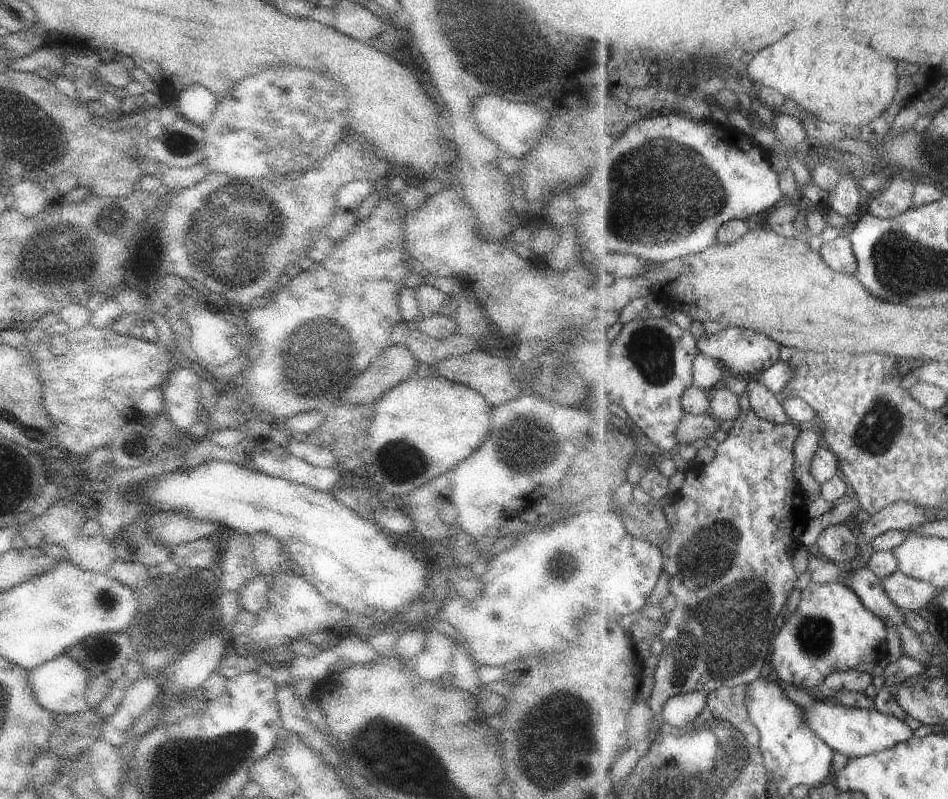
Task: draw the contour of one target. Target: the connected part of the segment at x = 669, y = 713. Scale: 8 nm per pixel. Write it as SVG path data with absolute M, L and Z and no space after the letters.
M698 690L671 698L664 707L665 722L680 728L690 726L707 709L710 695L706 690Z

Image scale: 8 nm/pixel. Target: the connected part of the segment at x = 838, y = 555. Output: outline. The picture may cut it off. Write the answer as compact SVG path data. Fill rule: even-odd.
M852 524L827 528L818 540L820 554L847 567L859 554L857 530Z

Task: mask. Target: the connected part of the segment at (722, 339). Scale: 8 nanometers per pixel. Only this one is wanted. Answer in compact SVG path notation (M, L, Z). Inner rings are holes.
M728 328L724 330L724 334L706 333L699 342L704 355L720 360L734 376L747 378L757 376L780 362L780 352L782 352L782 344L776 339L766 338L756 330L744 330L744 328Z

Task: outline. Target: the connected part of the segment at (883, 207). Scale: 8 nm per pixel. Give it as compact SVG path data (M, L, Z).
M894 179L889 188L868 201L867 210L880 218L892 219L915 207L917 181Z

